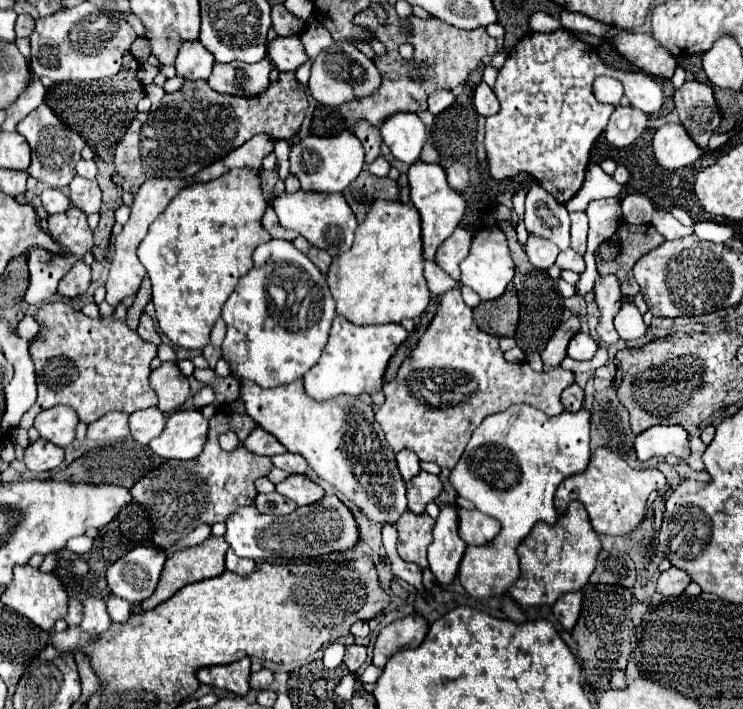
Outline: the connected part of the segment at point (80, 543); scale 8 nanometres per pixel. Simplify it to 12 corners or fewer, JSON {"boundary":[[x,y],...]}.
{"boundary":[[86,535],[70,539],[66,549],[86,553],[92,547],[92,539]]}

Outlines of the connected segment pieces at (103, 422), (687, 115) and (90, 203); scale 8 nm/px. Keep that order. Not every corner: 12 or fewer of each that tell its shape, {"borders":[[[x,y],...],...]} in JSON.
{"borders":[[[110,411],[88,425],[88,439],[124,441],[128,413]],[[710,85],[674,93],[680,123],[700,149],[720,125]],[[76,175],[70,201],[86,215],[100,209],[96,179]]]}

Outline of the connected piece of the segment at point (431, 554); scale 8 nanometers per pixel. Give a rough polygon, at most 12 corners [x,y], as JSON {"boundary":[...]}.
{"boundary":[[456,505],[440,509],[428,563],[450,585],[466,543],[458,537]]}

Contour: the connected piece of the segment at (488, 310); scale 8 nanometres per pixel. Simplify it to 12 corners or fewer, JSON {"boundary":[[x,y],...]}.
{"boundary":[[510,285],[494,301],[474,307],[480,331],[512,337],[518,325],[518,297]]}

